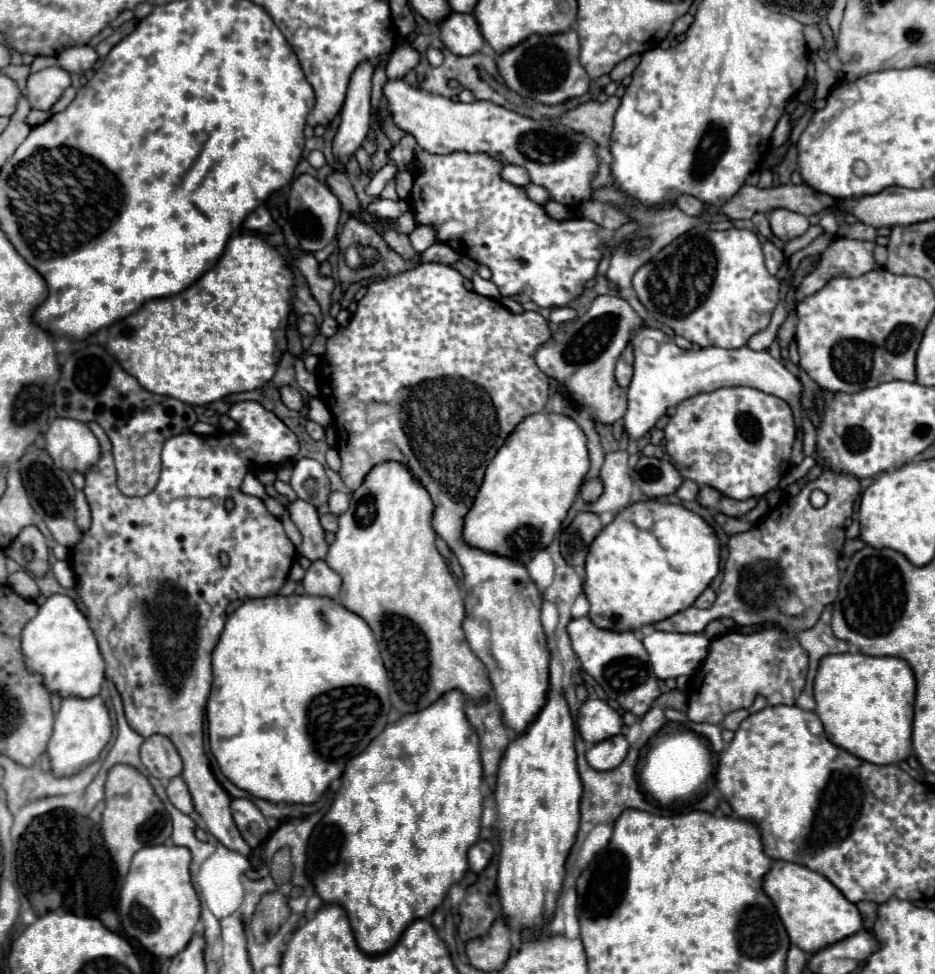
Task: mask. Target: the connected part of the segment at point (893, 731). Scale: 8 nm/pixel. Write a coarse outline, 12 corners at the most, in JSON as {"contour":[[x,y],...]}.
{"contour":[[823,657],[815,713],[875,765],[911,755],[915,677],[899,657]]}

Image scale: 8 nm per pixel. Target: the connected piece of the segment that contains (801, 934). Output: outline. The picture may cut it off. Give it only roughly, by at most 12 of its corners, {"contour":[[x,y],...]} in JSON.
{"contour":[[775,861],[763,891],[791,943],[817,953],[863,929],[827,877]]}

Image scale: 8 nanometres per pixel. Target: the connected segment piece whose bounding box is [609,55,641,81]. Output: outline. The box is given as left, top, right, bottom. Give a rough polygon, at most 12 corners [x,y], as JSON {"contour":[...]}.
{"contour":[[631,55],[611,71],[611,81],[623,81],[639,65],[641,55]]}

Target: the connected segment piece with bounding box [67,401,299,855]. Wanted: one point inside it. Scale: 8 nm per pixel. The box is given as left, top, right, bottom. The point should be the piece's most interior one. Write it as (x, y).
(177, 545)

